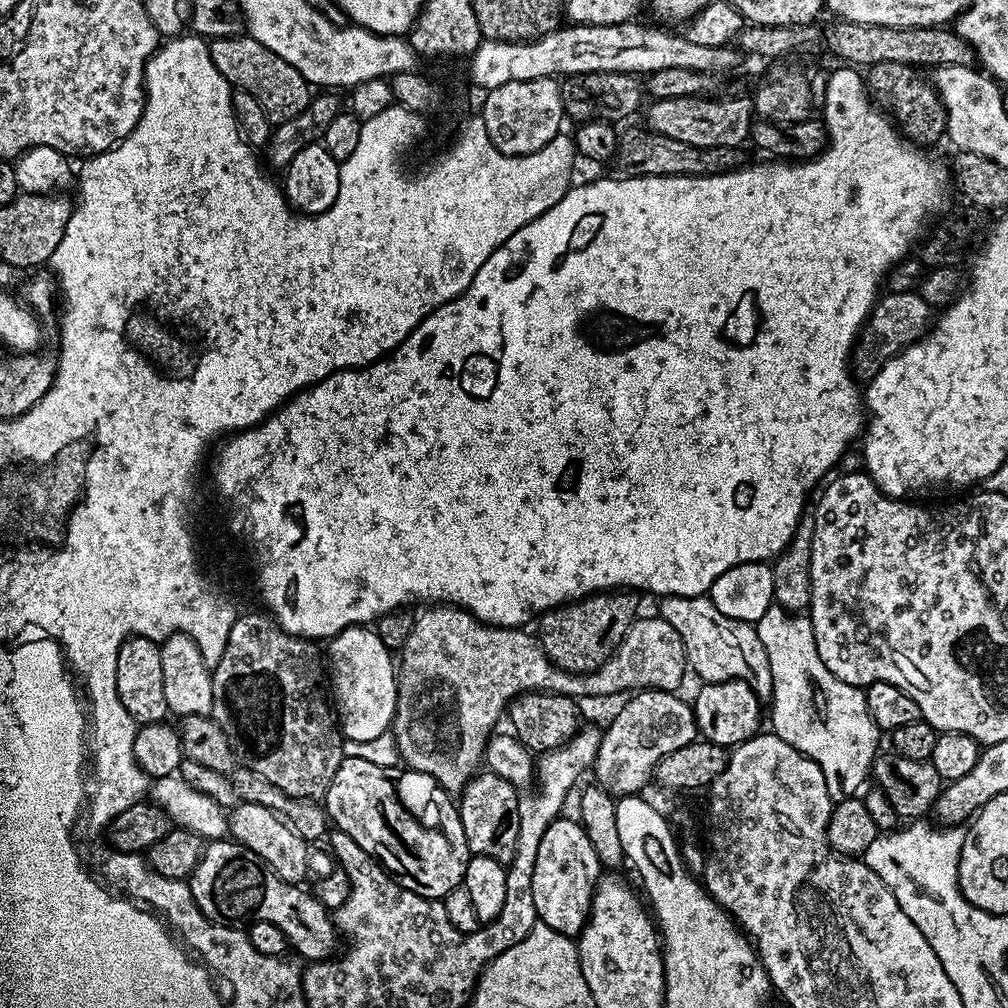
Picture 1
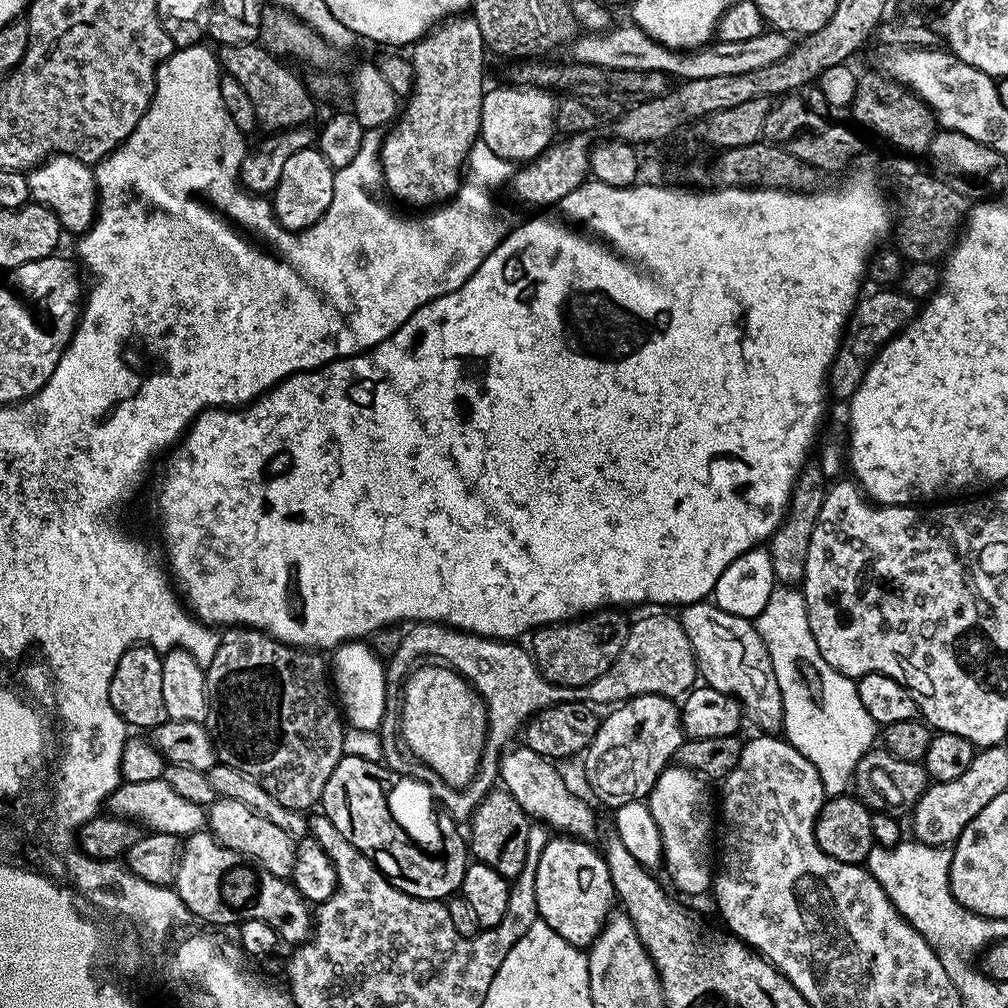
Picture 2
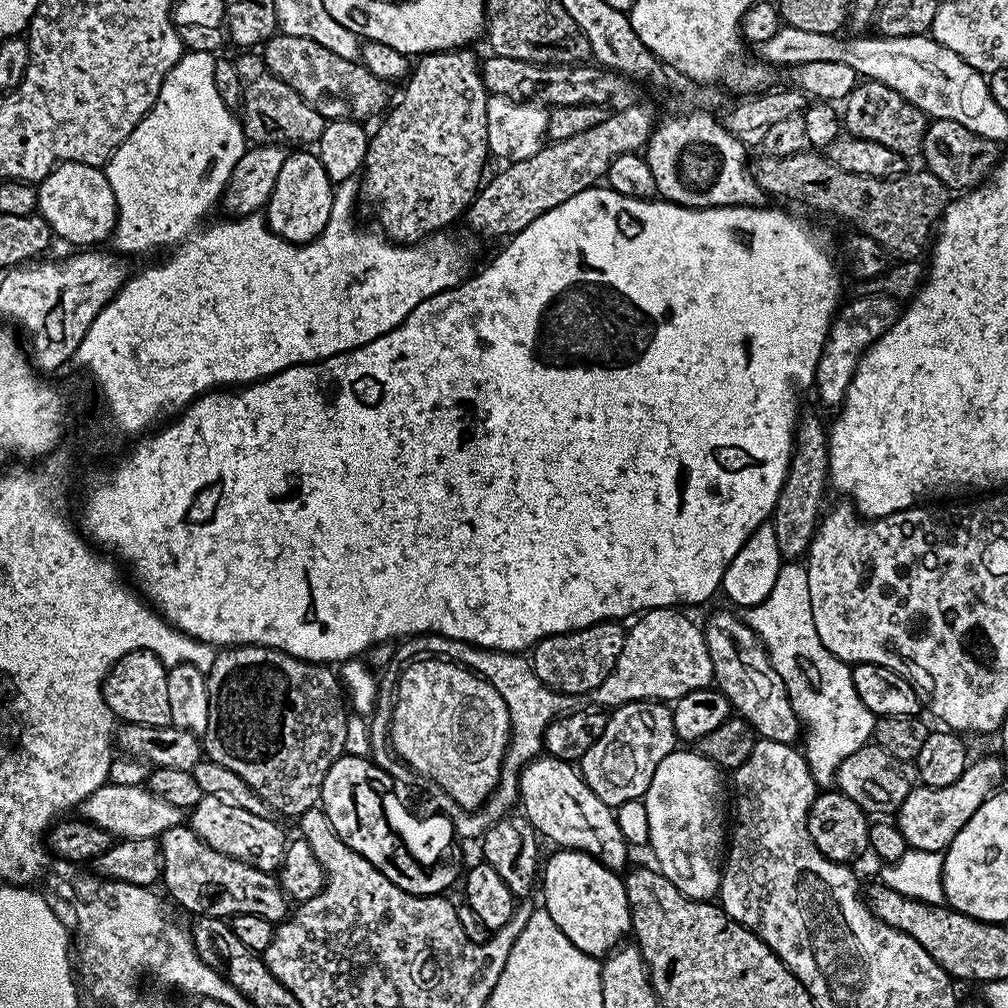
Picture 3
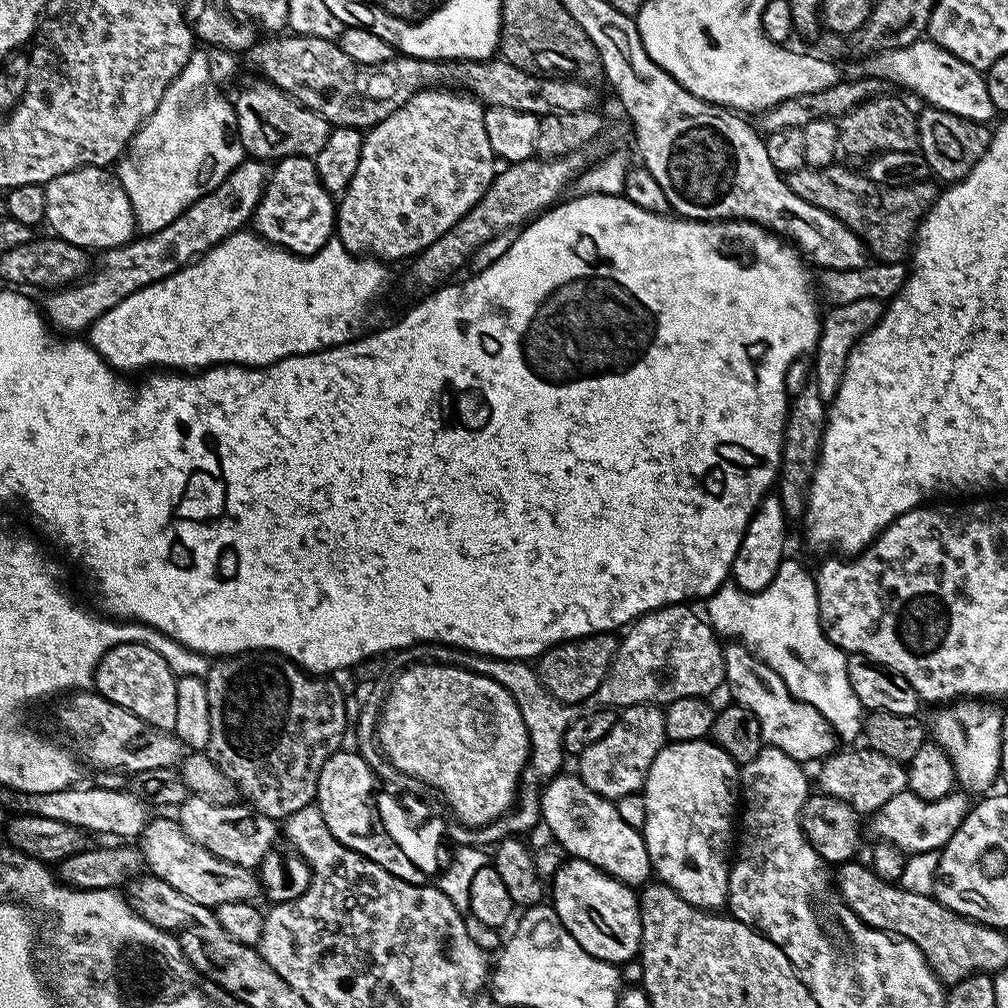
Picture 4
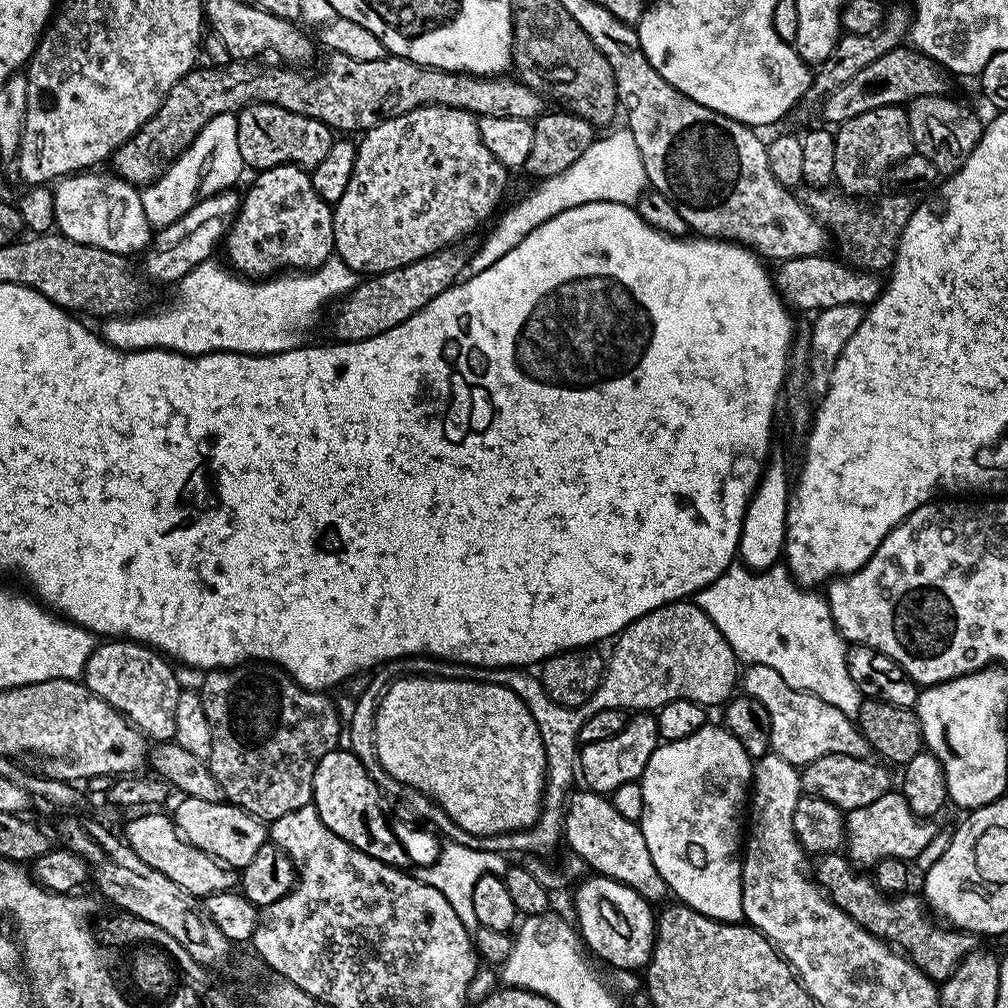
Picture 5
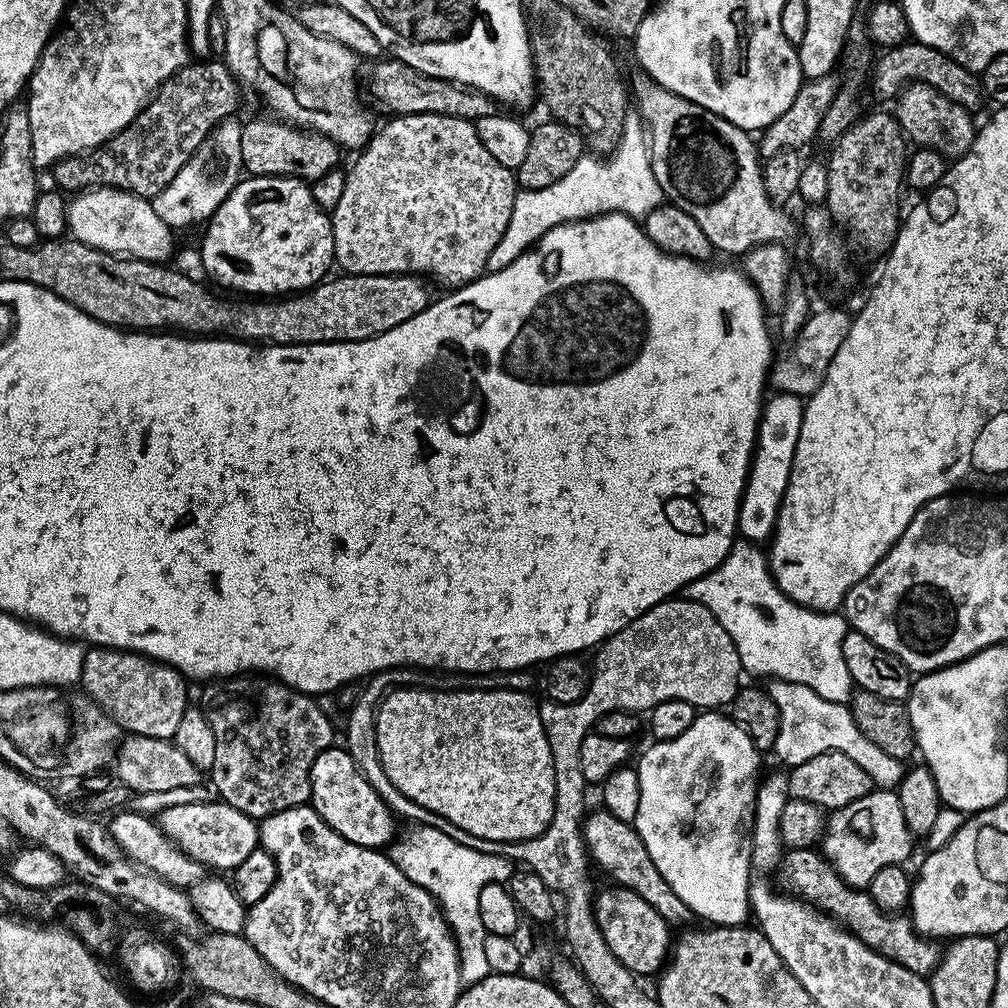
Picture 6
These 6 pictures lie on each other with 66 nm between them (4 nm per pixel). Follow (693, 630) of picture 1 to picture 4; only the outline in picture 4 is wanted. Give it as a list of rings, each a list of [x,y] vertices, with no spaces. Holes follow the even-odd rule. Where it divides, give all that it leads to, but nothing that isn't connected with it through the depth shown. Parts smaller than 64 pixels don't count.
[[[728,642],[723,645],[723,650],[726,688],[732,691],[731,699],[735,703],[748,708],[758,718],[767,747],[782,750],[782,754],[790,754],[790,758],[801,762],[820,762],[837,751],[838,737],[832,730],[832,723],[814,706],[795,700],[790,690],[786,690],[782,676],[752,655],[745,644]]]

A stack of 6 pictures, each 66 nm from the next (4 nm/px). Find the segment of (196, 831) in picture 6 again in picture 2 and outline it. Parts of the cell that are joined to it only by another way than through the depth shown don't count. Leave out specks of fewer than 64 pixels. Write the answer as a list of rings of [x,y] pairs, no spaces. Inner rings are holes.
[[[218,798],[207,809],[206,828],[222,846],[230,850],[238,850],[238,854],[261,864],[266,870],[270,870],[270,874],[291,877],[297,841],[293,840],[290,834],[286,834],[286,830],[274,826],[274,822],[266,822],[266,818],[254,814],[250,806],[242,806],[242,802],[230,802]]]

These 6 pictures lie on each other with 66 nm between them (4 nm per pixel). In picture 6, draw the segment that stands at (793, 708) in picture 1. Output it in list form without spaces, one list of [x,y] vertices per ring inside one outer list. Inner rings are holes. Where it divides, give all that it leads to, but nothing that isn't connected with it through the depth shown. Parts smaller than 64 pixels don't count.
[[[737,539],[726,559],[702,578],[687,584],[683,595],[706,606],[706,610],[710,610],[710,614],[714,614],[716,621],[728,631],[740,655],[740,667],[745,673],[753,672],[763,678],[798,682],[802,686],[810,686],[814,694],[830,702],[848,704],[854,691],[850,670],[846,670],[846,658],[842,658],[842,638],[850,630],[848,621],[843,615],[816,612],[813,608],[794,603],[776,584],[765,553],[756,548],[759,547],[755,543]]]

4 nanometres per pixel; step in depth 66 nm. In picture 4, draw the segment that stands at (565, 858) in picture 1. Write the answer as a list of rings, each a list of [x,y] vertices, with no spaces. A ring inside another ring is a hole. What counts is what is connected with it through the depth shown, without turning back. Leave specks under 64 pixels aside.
[[[569,859],[567,863],[557,870],[556,881],[550,884],[550,900],[558,918],[566,926],[566,930],[570,930],[574,942],[578,942],[578,946],[582,946],[586,954],[607,964],[624,966],[627,960],[635,961],[642,942],[642,918],[637,893],[629,885],[590,866],[590,862]]]

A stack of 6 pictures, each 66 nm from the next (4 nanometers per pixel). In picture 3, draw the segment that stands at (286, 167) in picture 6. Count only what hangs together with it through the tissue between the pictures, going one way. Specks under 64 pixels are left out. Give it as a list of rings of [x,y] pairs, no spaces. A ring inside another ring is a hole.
[[[248,50],[245,56],[236,56],[235,64],[238,79],[243,88],[242,127],[245,137],[253,145],[278,144],[289,146],[312,146],[320,139],[325,126],[325,119],[314,106],[307,104],[301,96],[294,94],[282,78],[275,76],[266,66],[263,55]]]

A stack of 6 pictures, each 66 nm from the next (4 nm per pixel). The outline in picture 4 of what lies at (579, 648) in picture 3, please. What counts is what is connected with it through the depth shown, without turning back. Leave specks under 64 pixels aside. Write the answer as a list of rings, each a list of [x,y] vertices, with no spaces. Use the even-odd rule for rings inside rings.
[[[597,632],[594,636],[583,636],[577,640],[566,640],[538,657],[536,674],[551,696],[561,700],[563,704],[580,706],[583,705],[583,700],[591,701],[595,697],[598,686],[602,686],[602,682],[608,677],[617,647],[617,637],[606,632]]]

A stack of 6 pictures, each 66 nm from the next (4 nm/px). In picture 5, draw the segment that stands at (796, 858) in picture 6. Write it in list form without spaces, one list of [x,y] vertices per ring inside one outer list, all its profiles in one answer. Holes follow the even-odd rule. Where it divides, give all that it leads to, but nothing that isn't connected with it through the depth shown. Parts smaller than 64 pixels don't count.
[[[827,852],[824,856],[815,857],[814,863],[814,879],[824,889],[828,899],[834,902],[834,906],[850,914],[850,918],[854,918],[854,922],[858,922],[862,930],[874,934],[874,938],[891,944],[898,952],[903,952],[912,965],[920,968],[922,974],[926,974],[926,978],[943,982],[950,978],[950,974],[954,974],[966,954],[977,951],[978,940],[973,933],[945,926],[939,919],[933,918],[919,895],[891,896],[878,890],[871,875],[864,873],[863,876],[860,873],[863,871],[847,855]]]

